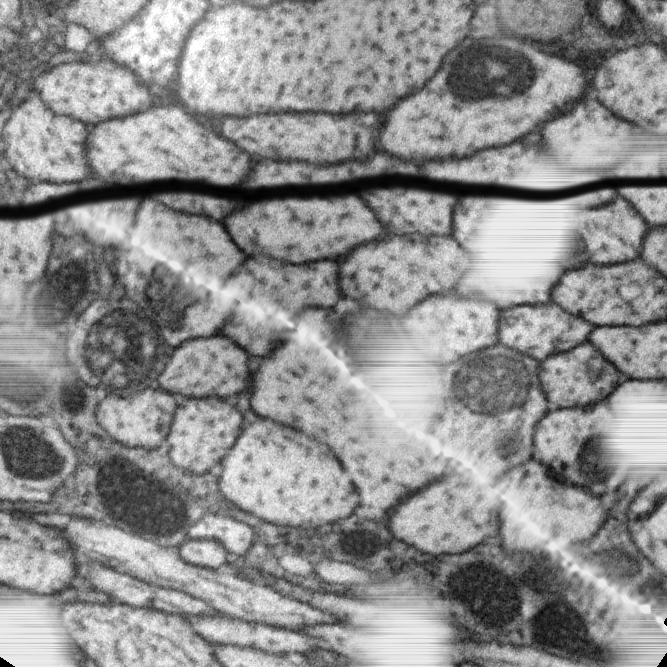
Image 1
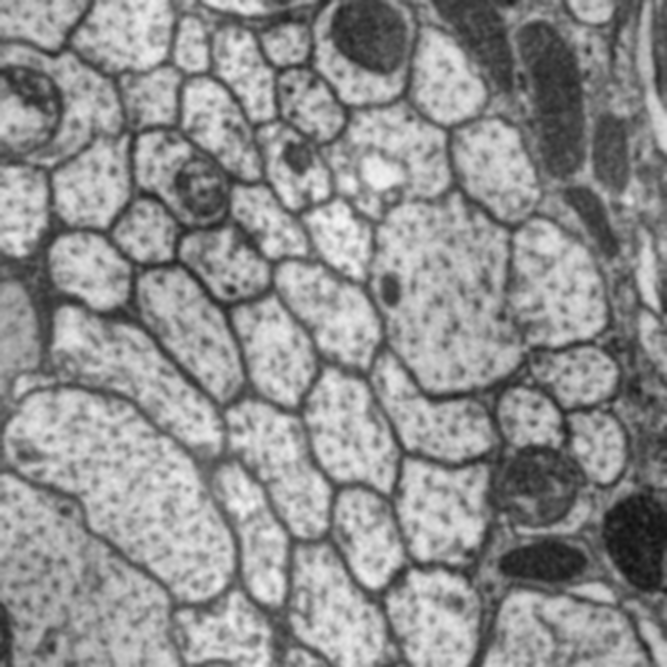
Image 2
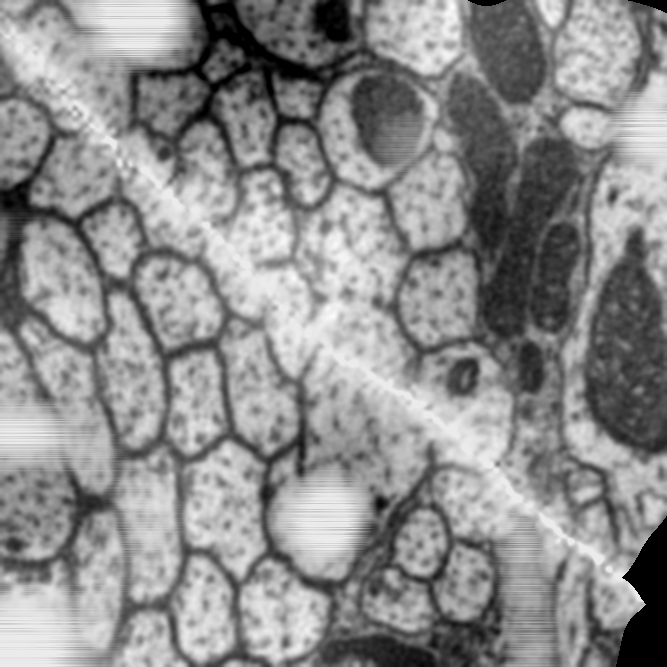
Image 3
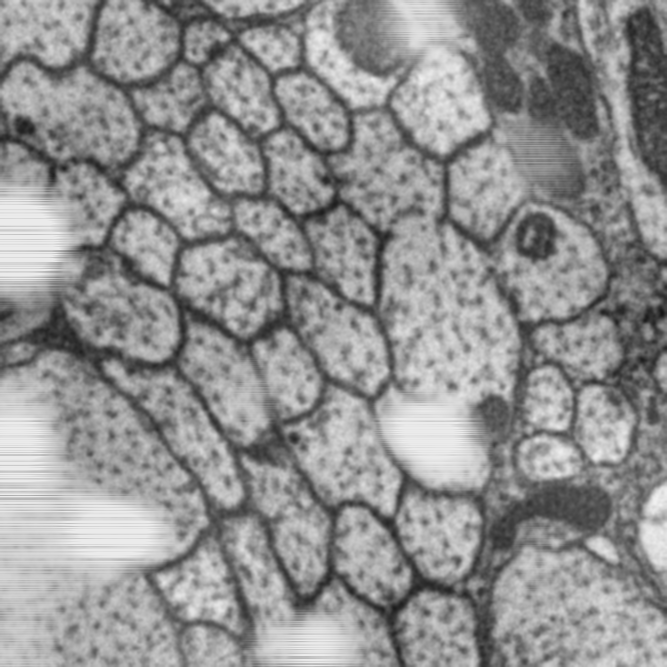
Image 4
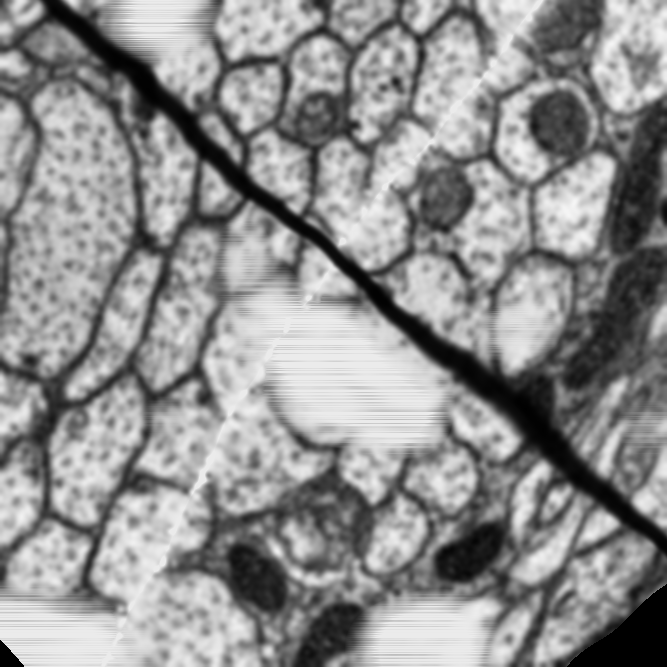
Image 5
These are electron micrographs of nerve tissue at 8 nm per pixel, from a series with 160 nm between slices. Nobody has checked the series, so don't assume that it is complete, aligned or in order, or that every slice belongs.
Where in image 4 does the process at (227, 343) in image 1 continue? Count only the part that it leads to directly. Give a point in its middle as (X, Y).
(549, 404)

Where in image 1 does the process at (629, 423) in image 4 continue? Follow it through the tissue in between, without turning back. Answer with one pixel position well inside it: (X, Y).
(143, 419)

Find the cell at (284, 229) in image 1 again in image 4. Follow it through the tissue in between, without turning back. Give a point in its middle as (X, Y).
(339, 449)

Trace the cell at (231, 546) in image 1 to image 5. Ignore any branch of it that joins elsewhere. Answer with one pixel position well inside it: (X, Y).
(524, 507)

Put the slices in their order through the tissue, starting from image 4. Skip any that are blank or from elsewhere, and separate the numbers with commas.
4, 3, 2, 5, 1

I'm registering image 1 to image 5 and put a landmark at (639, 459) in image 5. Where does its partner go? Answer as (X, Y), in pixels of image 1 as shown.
(319, 657)

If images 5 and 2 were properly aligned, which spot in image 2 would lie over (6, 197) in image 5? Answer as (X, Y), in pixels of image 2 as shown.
(78, 511)

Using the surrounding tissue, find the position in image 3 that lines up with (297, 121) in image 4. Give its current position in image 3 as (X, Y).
(283, 185)

